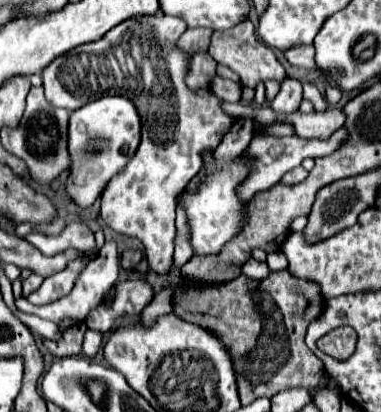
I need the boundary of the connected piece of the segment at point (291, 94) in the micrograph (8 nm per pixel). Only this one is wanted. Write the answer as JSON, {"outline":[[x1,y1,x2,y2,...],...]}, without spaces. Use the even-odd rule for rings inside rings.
{"outline":[[287,77,281,83,281,91,271,101,271,109,277,113,293,113,299,109,299,103,303,99,303,87,299,79]]}

